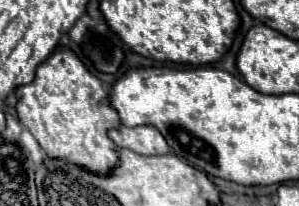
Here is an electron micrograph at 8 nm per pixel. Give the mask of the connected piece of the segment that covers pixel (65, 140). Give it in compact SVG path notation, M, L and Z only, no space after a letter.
M62 48L38 66L36 78L30 84L16 88L16 112L20 122L32 132L50 158L64 158L92 172L106 174L118 164L116 146L106 132L122 124L118 114L110 108L106 94L102 82L82 60L72 50Z

